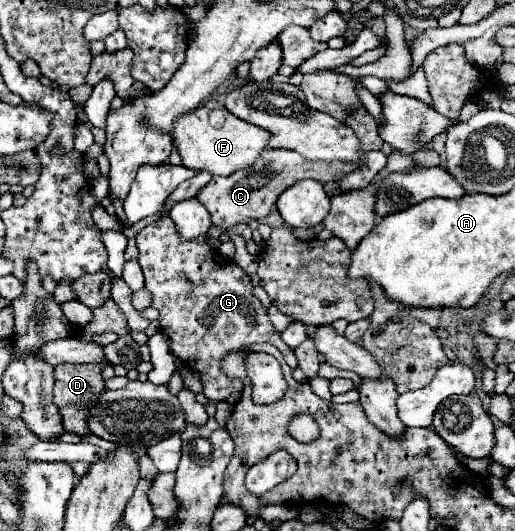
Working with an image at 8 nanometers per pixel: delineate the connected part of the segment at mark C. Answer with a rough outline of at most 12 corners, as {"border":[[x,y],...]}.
{"border":[[265,149],[251,167],[213,177],[199,201],[213,225],[265,219],[303,179],[339,181],[355,163]]}

